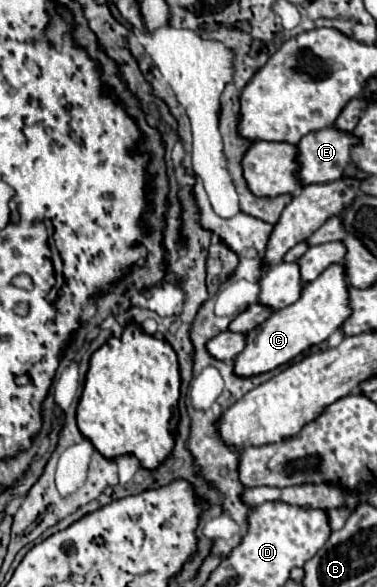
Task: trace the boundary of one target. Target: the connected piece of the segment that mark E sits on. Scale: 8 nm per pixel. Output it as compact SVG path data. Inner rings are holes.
M325 127L319 131L313 131L311 135L305 135L297 147L299 147L299 181L301 185L311 185L311 183L327 183L335 181L343 175L343 171L351 165L351 149L359 145L361 139L351 133L343 131L337 127Z

